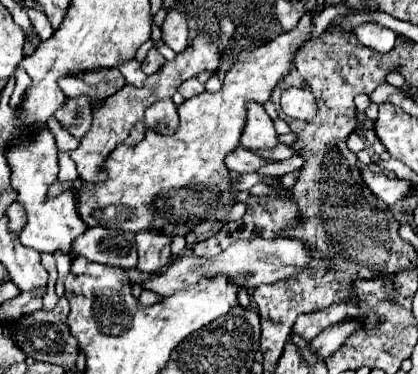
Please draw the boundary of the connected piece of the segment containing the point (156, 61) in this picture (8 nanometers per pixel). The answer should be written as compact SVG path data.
M150 48L146 60L142 62L142 72L146 72L146 74L154 74L164 62L166 62L166 60L162 58L162 54L160 54L156 48Z

